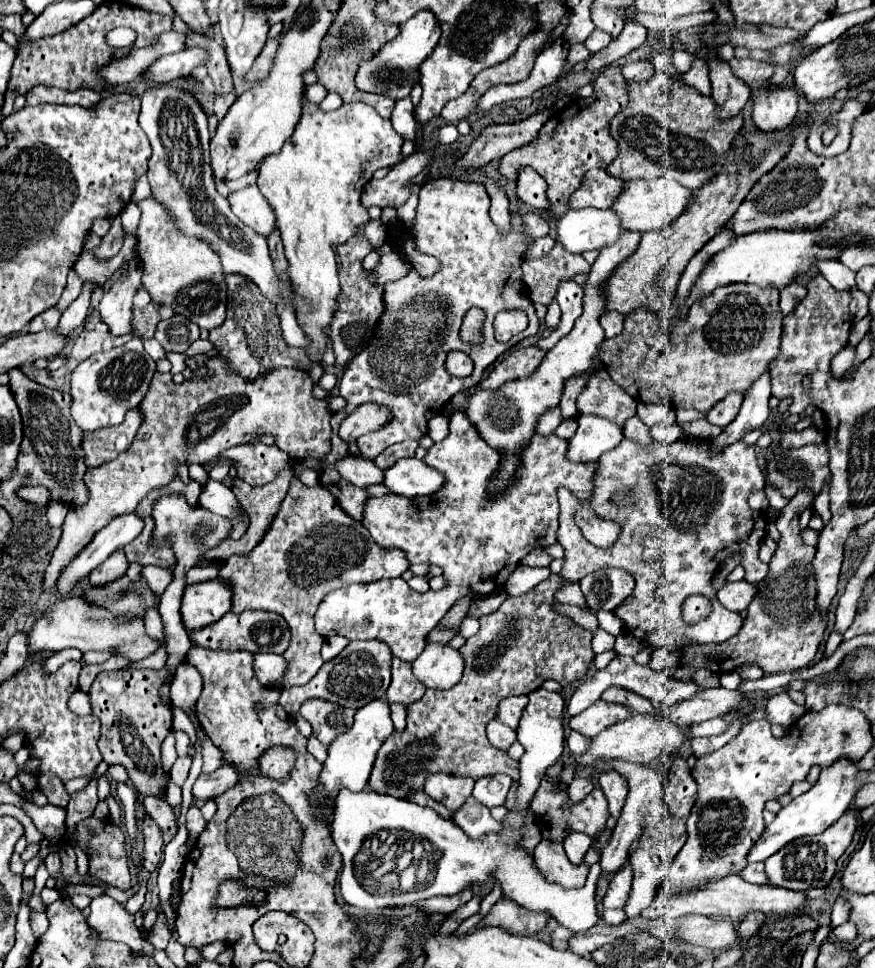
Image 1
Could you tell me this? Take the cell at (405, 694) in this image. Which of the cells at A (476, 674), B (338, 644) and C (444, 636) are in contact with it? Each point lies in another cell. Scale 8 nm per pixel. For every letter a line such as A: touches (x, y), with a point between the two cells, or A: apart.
A: touches (418, 699)
B: apart
C: apart

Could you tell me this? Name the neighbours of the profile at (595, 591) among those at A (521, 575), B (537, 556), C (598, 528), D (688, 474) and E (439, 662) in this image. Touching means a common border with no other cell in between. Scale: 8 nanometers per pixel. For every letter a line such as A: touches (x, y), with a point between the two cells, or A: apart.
A: apart
B: apart
C: apart
D: touches (618, 568)
E: apart

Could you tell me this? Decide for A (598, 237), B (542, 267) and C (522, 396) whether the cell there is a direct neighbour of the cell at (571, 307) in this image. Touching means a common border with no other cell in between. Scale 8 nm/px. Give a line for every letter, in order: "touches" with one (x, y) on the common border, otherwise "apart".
A: apart
B: touches (558, 285)
C: touches (574, 321)

